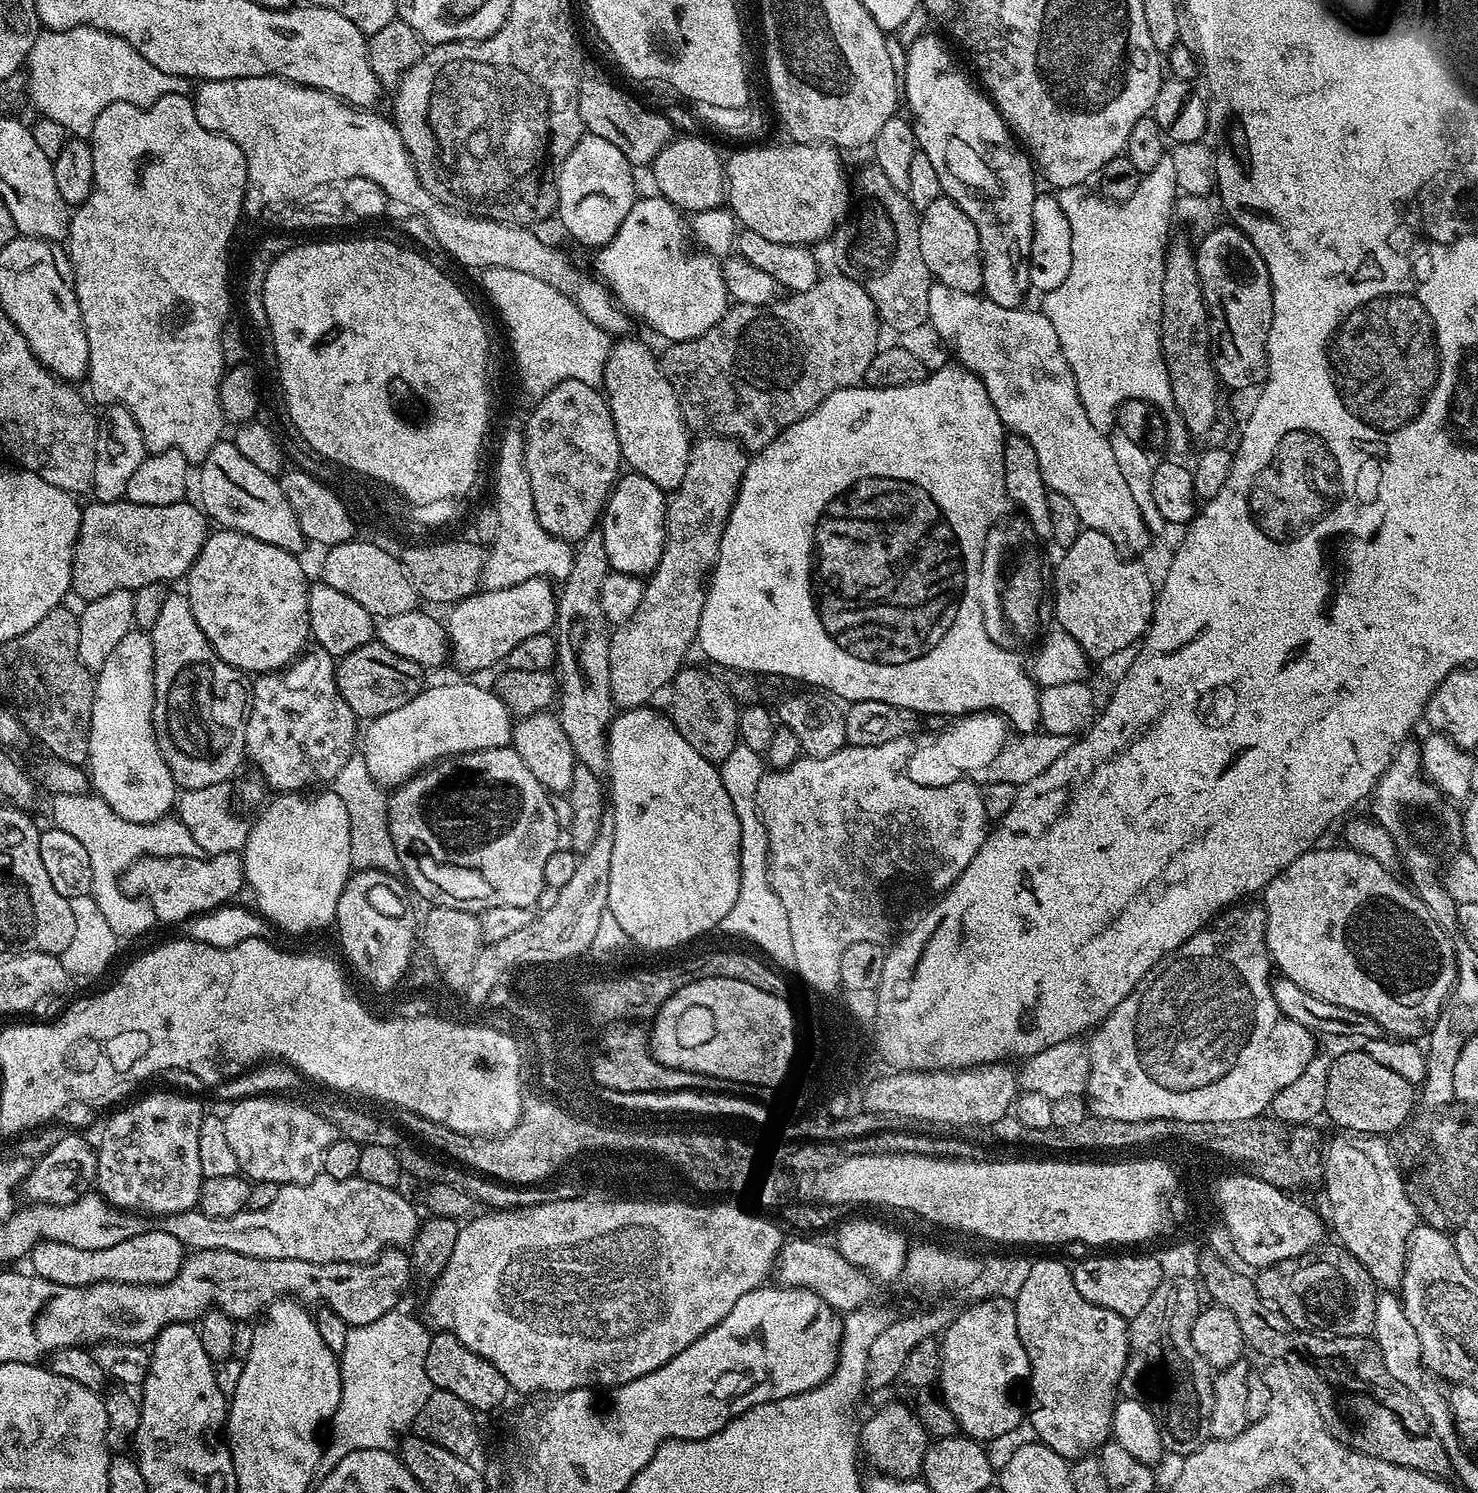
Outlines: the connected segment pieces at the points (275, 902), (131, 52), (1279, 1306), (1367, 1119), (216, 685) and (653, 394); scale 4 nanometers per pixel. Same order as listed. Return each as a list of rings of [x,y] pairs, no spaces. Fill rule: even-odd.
[[[333,790],[286,792],[272,799],[263,805],[264,813],[251,821],[242,853],[244,878],[250,892],[252,888],[256,895],[255,907],[266,921],[288,932],[312,932],[327,924],[329,927],[336,919],[338,898],[342,898],[342,890],[354,871],[350,848],[351,819],[346,805]]]
[[[97,28],[70,30],[41,30],[34,38],[34,46],[26,65],[28,78],[27,99],[40,116],[58,122],[76,138],[91,137],[94,122],[106,106],[121,100],[139,108],[149,108],[171,92],[189,95],[189,81],[182,76],[171,76],[158,66],[150,66],[134,46],[113,32]]]
[[[1331,1243],[1314,1247],[1298,1258],[1286,1258],[1286,1262],[1259,1269],[1254,1280],[1258,1294],[1302,1331],[1371,1337],[1374,1326],[1372,1275],[1364,1269],[1362,1262],[1350,1255],[1347,1248]]]
[[[1362,1050],[1344,1052],[1340,1057],[1337,1055],[1330,1066],[1330,1078],[1326,1081],[1324,1112],[1340,1127],[1337,1129],[1348,1134],[1396,1134],[1407,1125],[1404,1123],[1412,1112],[1412,1092],[1414,1086],[1406,1082],[1406,1078],[1374,1062],[1370,1054]]]
[[[169,591],[166,603],[162,605],[162,614],[158,617],[158,622],[154,622],[150,635],[154,646],[154,714],[152,715],[152,725],[156,731],[155,738],[158,742],[158,750],[166,762],[166,766],[170,766],[177,789],[202,790],[202,786],[218,786],[219,784],[229,783],[233,779],[231,776],[239,770],[240,763],[245,763],[246,760],[244,743],[246,742],[246,722],[248,721],[248,709],[250,707],[250,684],[245,673],[238,671],[226,662],[222,662],[222,658],[218,658],[214,646],[210,646],[206,634],[202,634],[202,626],[198,626],[194,614],[190,610],[187,595],[183,591]]]
[[[620,338],[612,345],[608,361],[604,364],[602,391],[608,401],[620,443],[620,455],[629,469],[654,482],[671,494],[686,478],[688,455],[693,441],[688,440],[690,429],[682,418],[678,394],[666,382],[657,353],[651,352],[640,340]]]

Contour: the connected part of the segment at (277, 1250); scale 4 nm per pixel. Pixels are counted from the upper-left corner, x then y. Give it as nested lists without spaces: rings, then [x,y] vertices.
[[[321,1174],[309,1184],[281,1186],[278,1198],[274,1198],[274,1202],[266,1206],[266,1210],[245,1210],[226,1218],[214,1218],[199,1210],[179,1212],[173,1216],[163,1217],[162,1230],[166,1234],[174,1234],[174,1238],[178,1238],[178,1242],[182,1242],[185,1249],[192,1252],[230,1250],[234,1254],[246,1254],[259,1260],[367,1264],[387,1248],[411,1245],[413,1238],[416,1237],[416,1229],[421,1223],[421,1217],[416,1217],[411,1202],[396,1188],[377,1186],[375,1182],[366,1182],[357,1175],[339,1180]]]

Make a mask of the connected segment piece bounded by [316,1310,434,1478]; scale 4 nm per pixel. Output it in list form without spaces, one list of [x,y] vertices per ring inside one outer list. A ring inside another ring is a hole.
[[[397,1310],[382,1314],[378,1322],[361,1328],[349,1327],[346,1350],[338,1353],[342,1394],[338,1410],[330,1421],[332,1445],[321,1451],[317,1477],[330,1474],[342,1458],[358,1450],[382,1450],[386,1454],[397,1451],[403,1428],[415,1421],[418,1410],[422,1410],[434,1390],[426,1374],[426,1350],[433,1333],[429,1325],[420,1320]]]

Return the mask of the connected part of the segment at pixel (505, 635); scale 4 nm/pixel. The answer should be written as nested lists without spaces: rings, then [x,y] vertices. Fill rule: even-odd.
[[[530,578],[526,582],[518,582],[518,586],[506,586],[502,590],[477,590],[465,600],[451,605],[449,612],[452,613],[446,619],[451,663],[456,663],[464,672],[480,672],[483,668],[494,667],[499,660],[500,663],[507,661],[510,650],[514,650],[518,642],[534,638],[534,634],[548,632],[555,625],[557,595],[557,589],[547,579]]]

